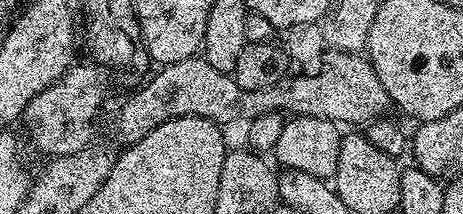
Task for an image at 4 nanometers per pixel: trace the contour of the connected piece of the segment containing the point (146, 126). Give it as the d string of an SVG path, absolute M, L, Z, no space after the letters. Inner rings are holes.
M332 52L325 57L324 67L316 76L292 74L285 76L282 81L272 84L267 88L250 89L242 88L232 79L231 74L223 74L214 64L210 64L202 56L178 60L169 66L161 65L160 70L141 90L136 90L121 106L116 114L116 138L115 141L121 147L132 146L138 140L142 140L154 128L166 124L171 118L205 118L217 124L224 122L241 122L247 124L258 116L283 113L290 116L304 115L304 110L312 110L312 116L319 118L330 118L337 124L353 122L353 127L360 128L376 119L385 117L388 109L393 109L392 97L382 88L382 80L374 72L371 61L359 53L342 54Z

